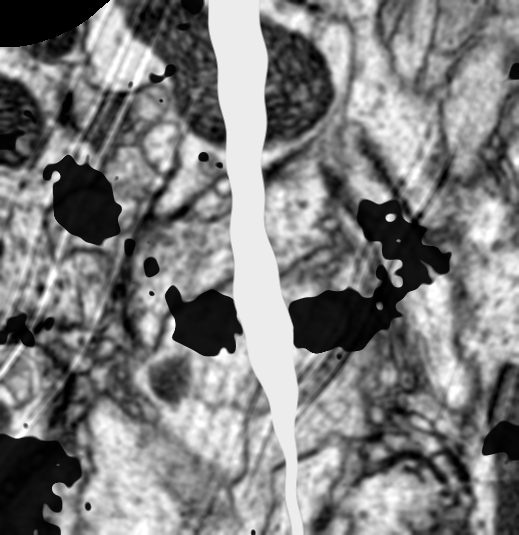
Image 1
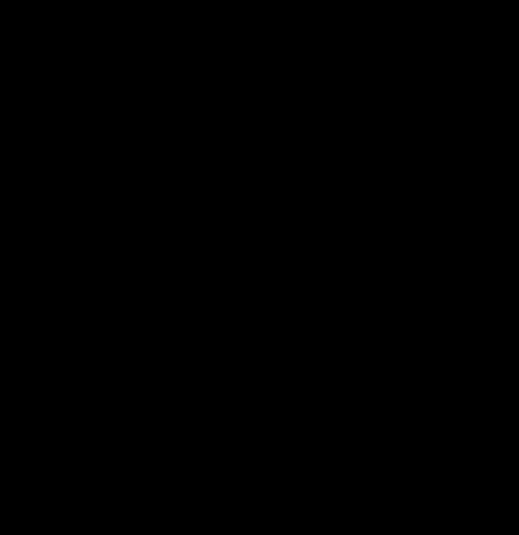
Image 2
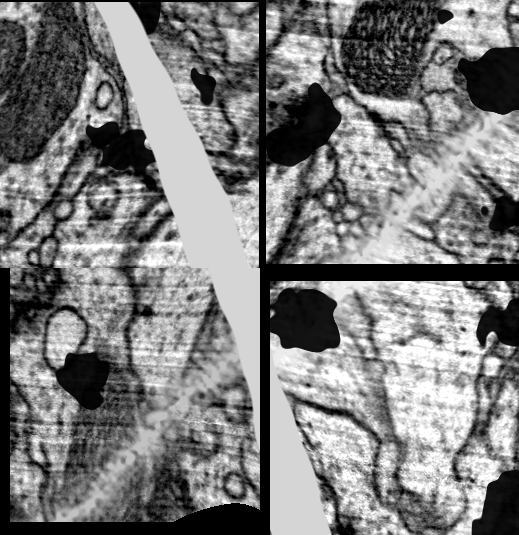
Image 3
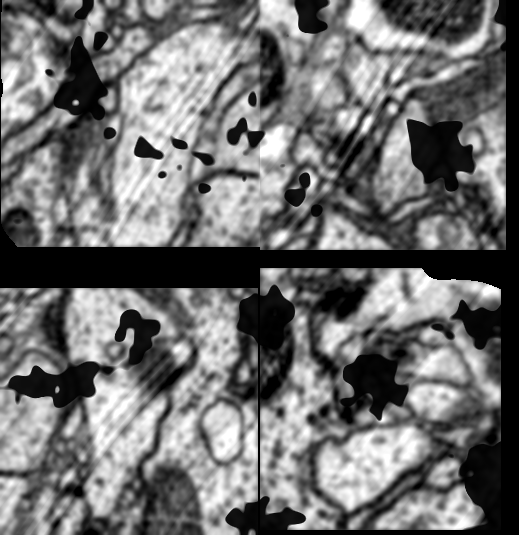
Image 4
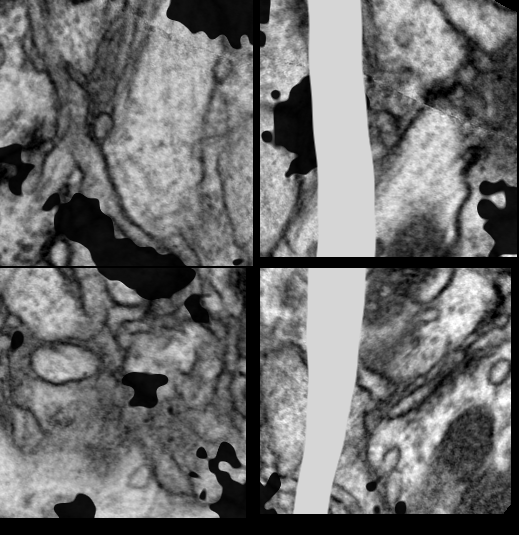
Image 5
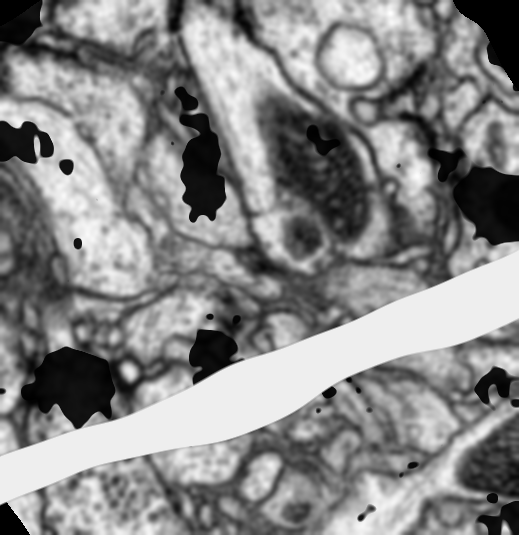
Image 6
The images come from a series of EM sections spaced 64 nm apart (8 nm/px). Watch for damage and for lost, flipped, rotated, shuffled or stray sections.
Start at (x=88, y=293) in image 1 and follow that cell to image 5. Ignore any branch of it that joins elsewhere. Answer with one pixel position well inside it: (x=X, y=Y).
(x=56, y=167)

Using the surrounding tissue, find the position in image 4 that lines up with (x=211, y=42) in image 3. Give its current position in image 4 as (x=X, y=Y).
(x=396, y=82)

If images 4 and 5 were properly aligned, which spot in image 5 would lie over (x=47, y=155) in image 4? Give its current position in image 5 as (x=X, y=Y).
(x=75, y=56)

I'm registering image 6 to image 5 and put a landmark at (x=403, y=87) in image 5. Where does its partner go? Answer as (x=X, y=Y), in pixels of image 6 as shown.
(x=158, y=45)

